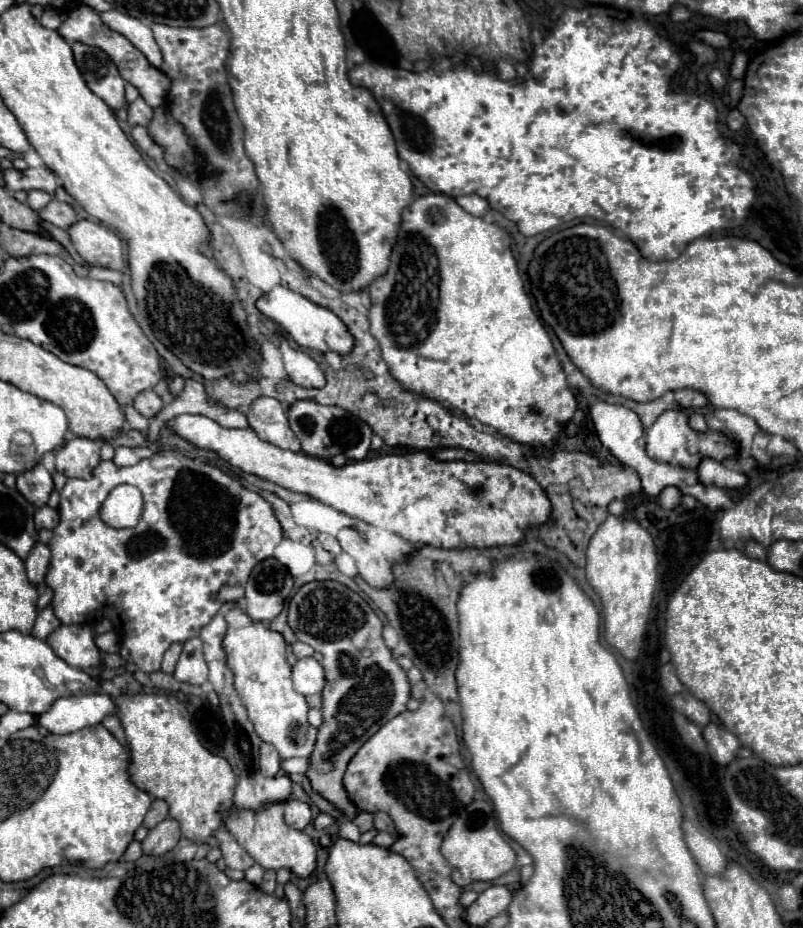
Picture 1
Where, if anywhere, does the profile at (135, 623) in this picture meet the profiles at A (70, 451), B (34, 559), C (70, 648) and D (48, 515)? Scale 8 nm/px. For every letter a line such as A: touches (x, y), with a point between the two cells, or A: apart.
A: touches (88, 477)
B: touches (48, 563)
C: touches (74, 623)
D: touches (59, 519)

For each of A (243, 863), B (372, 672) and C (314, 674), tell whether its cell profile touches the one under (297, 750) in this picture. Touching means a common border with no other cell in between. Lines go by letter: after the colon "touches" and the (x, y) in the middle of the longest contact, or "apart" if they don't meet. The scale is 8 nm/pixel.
A: apart
B: touches (315, 743)
C: touches (300, 692)

